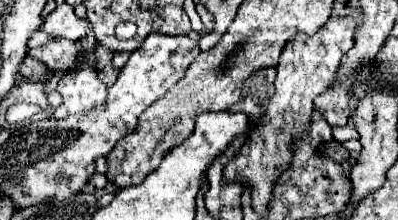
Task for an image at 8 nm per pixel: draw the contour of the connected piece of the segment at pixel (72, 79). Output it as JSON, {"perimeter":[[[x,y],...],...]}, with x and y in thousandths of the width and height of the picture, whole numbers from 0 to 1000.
{"perimeter":[[[226,305],[166,341],[146,377],[146,423],[161,441],[156,486],[141,505],[146,541],[181,514],[221,505],[226,486],[251,477],[266,450],[266,395],[251,377],[246,332]]]}

